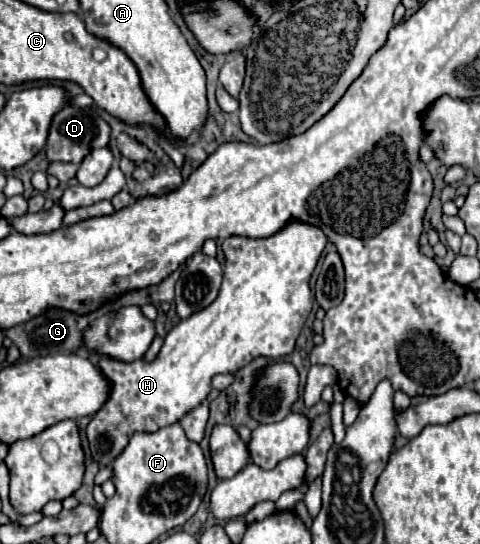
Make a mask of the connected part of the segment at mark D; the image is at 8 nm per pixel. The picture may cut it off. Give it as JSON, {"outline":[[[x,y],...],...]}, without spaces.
{"outline":[[[64,106],[52,118],[44,150],[46,150],[48,162],[72,162],[72,164],[80,164],[84,160],[84,156],[92,148],[104,148],[104,146],[108,146],[108,140],[110,140],[110,126],[98,116],[98,112],[94,108]]]}

